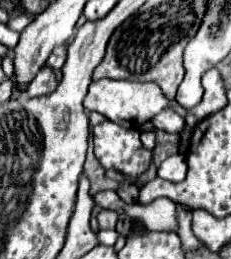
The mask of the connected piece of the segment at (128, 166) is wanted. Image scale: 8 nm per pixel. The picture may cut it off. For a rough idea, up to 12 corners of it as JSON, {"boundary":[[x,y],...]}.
{"boundary":[[110,120],[92,128],[104,170],[138,178],[152,150],[134,128]]}

